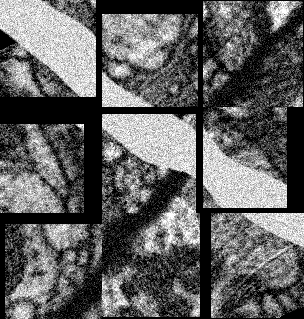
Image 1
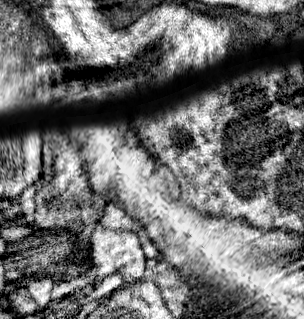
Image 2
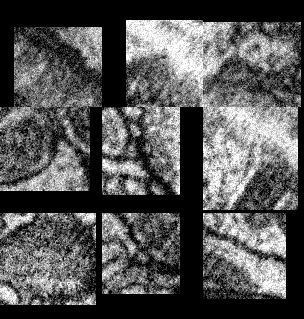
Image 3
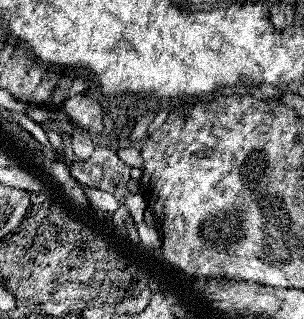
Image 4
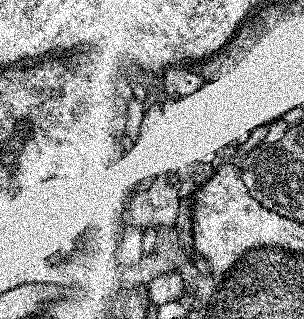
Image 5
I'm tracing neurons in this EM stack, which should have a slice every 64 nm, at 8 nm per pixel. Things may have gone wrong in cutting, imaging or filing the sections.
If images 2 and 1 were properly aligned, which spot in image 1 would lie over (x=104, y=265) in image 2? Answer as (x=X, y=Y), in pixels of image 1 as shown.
(x=18, y=201)

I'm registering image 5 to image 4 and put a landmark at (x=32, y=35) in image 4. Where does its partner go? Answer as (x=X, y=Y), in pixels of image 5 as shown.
(x=231, y=13)

